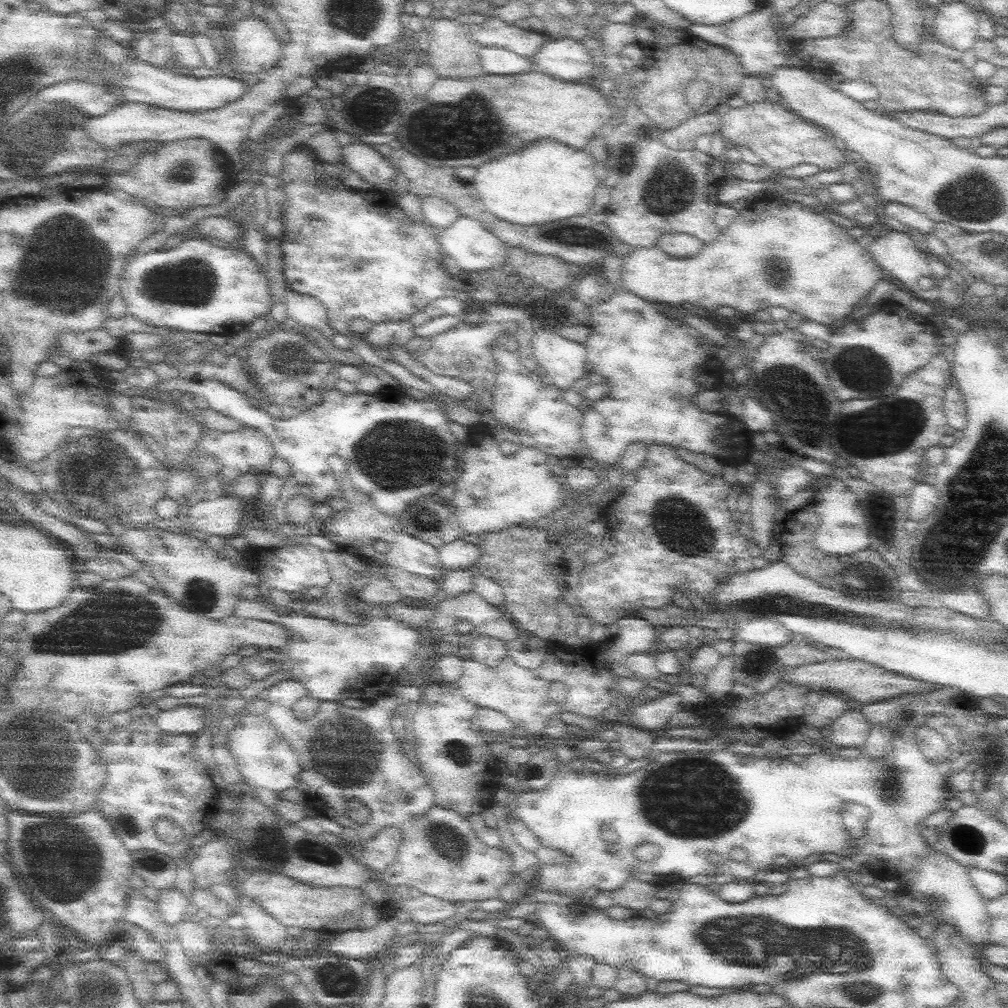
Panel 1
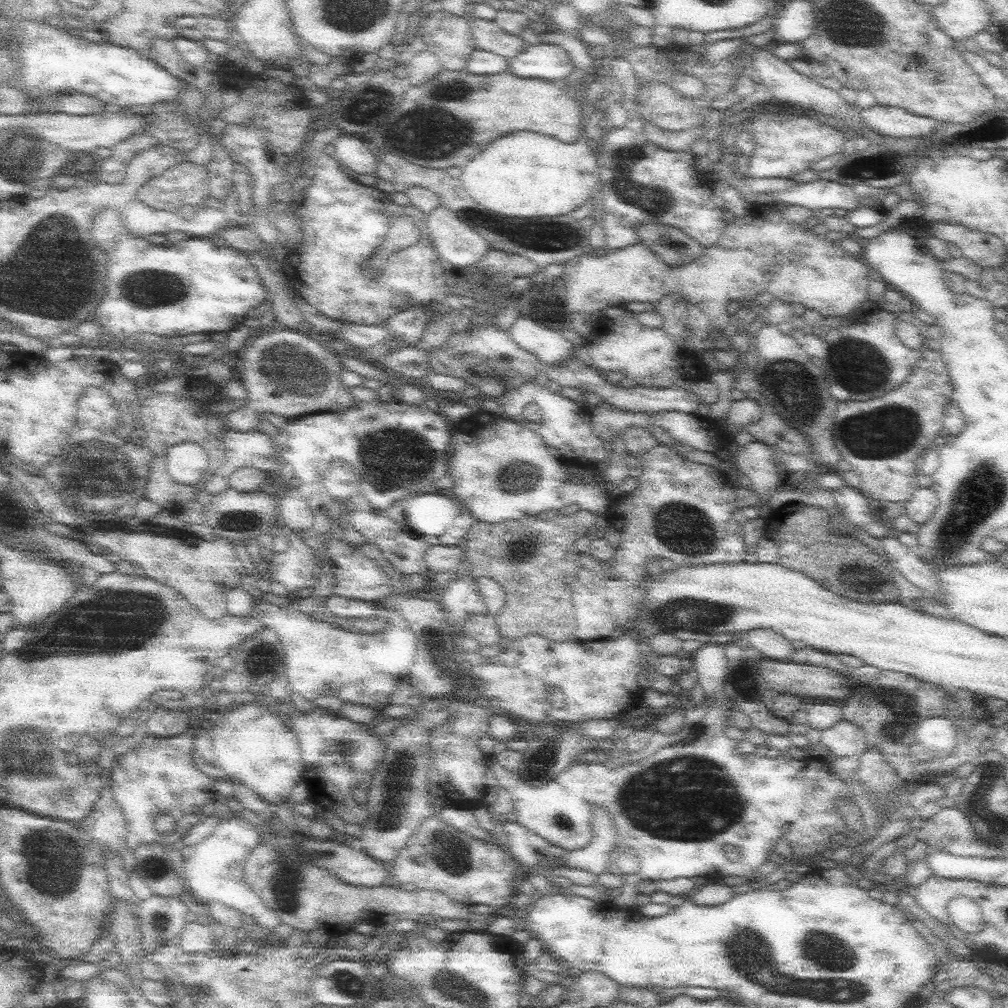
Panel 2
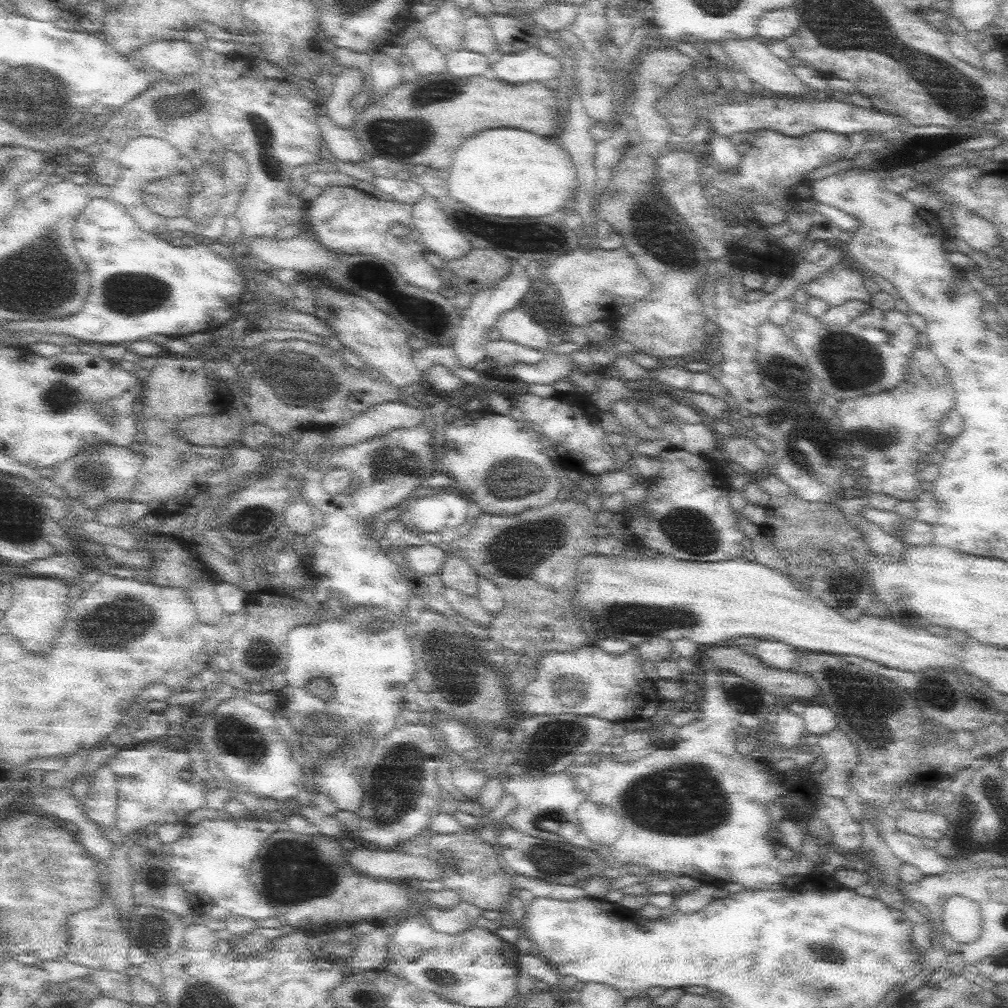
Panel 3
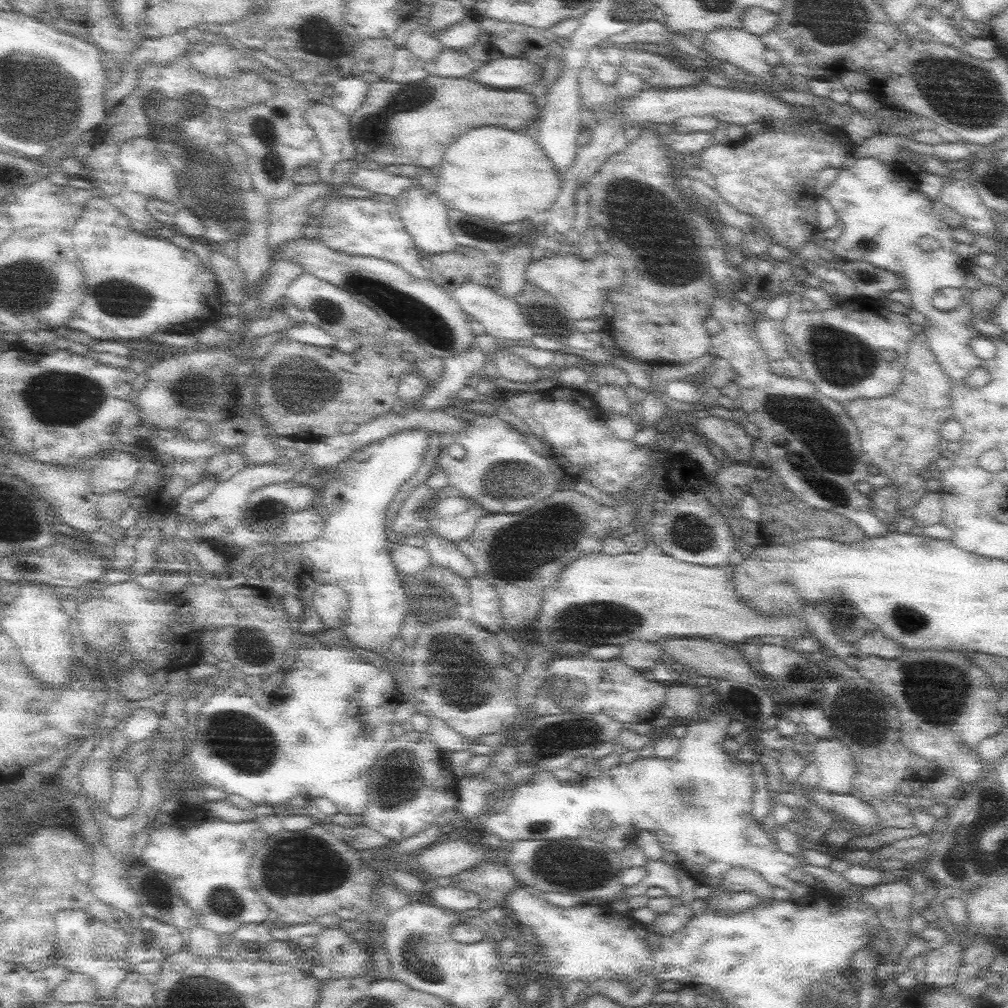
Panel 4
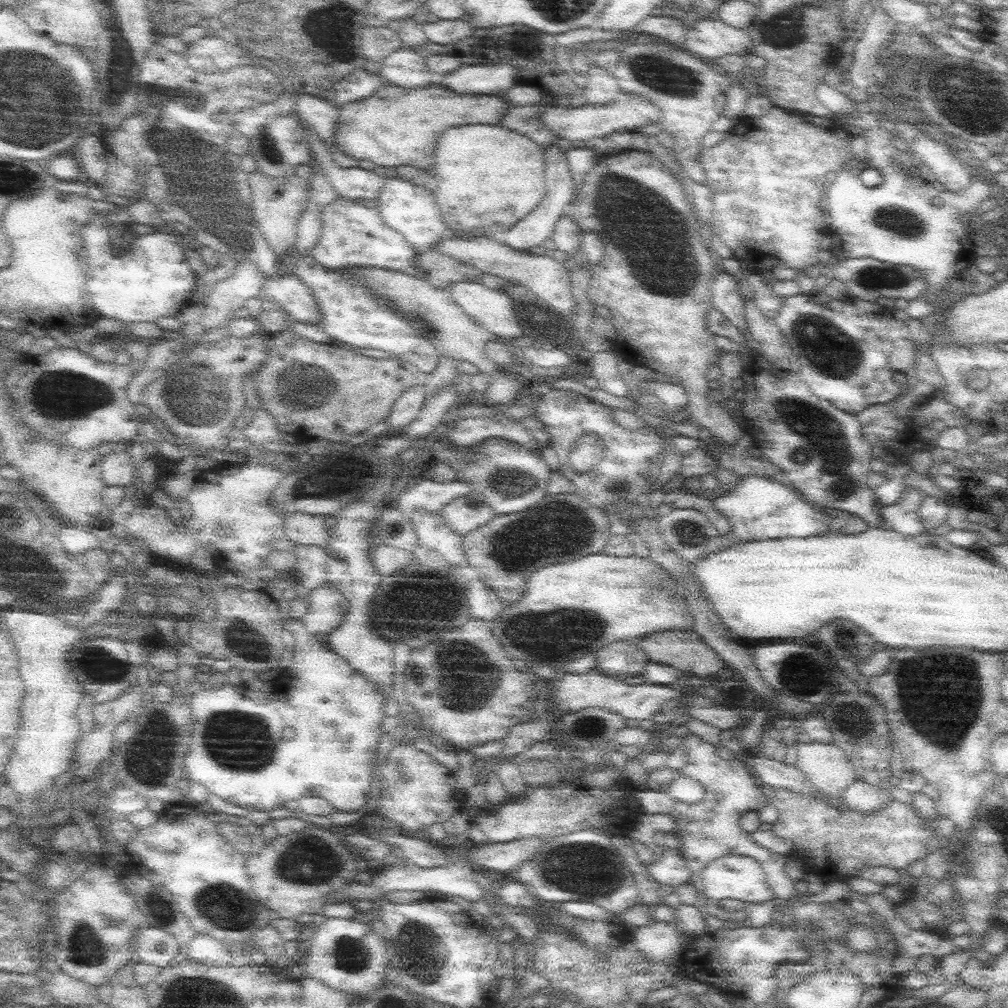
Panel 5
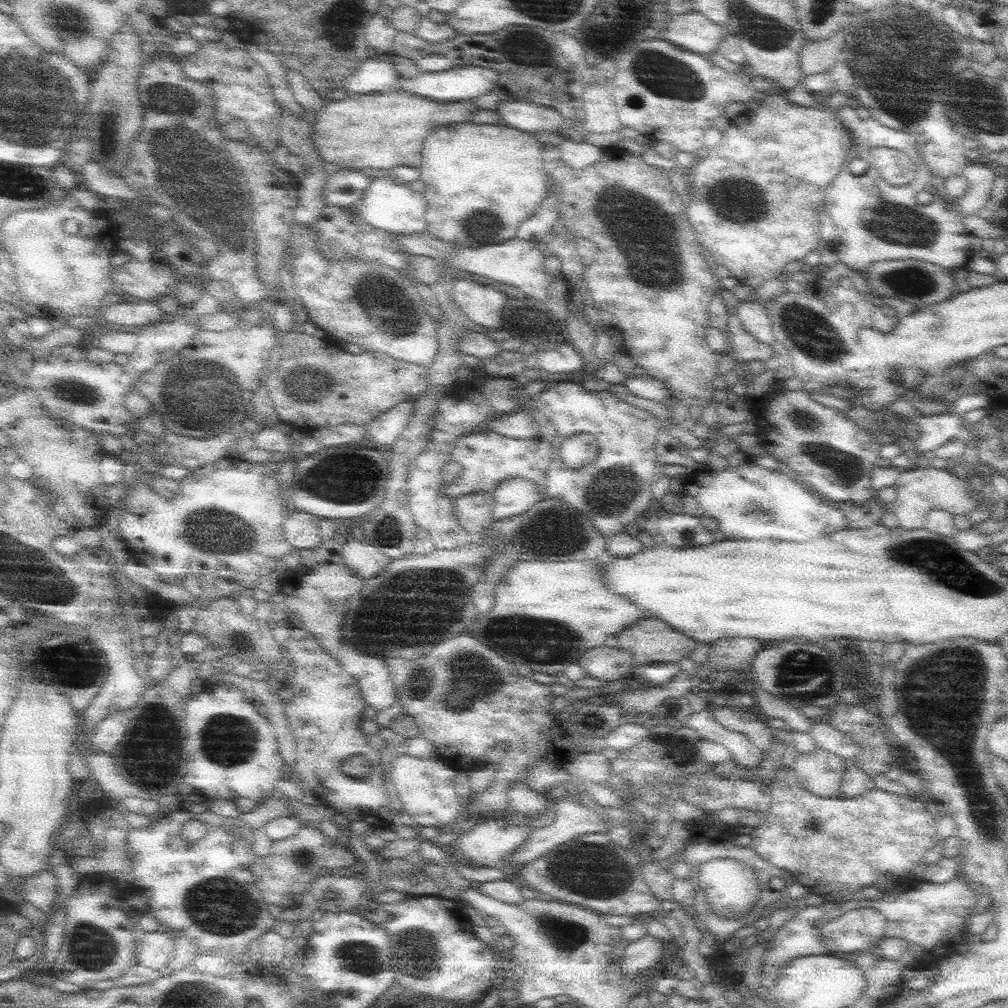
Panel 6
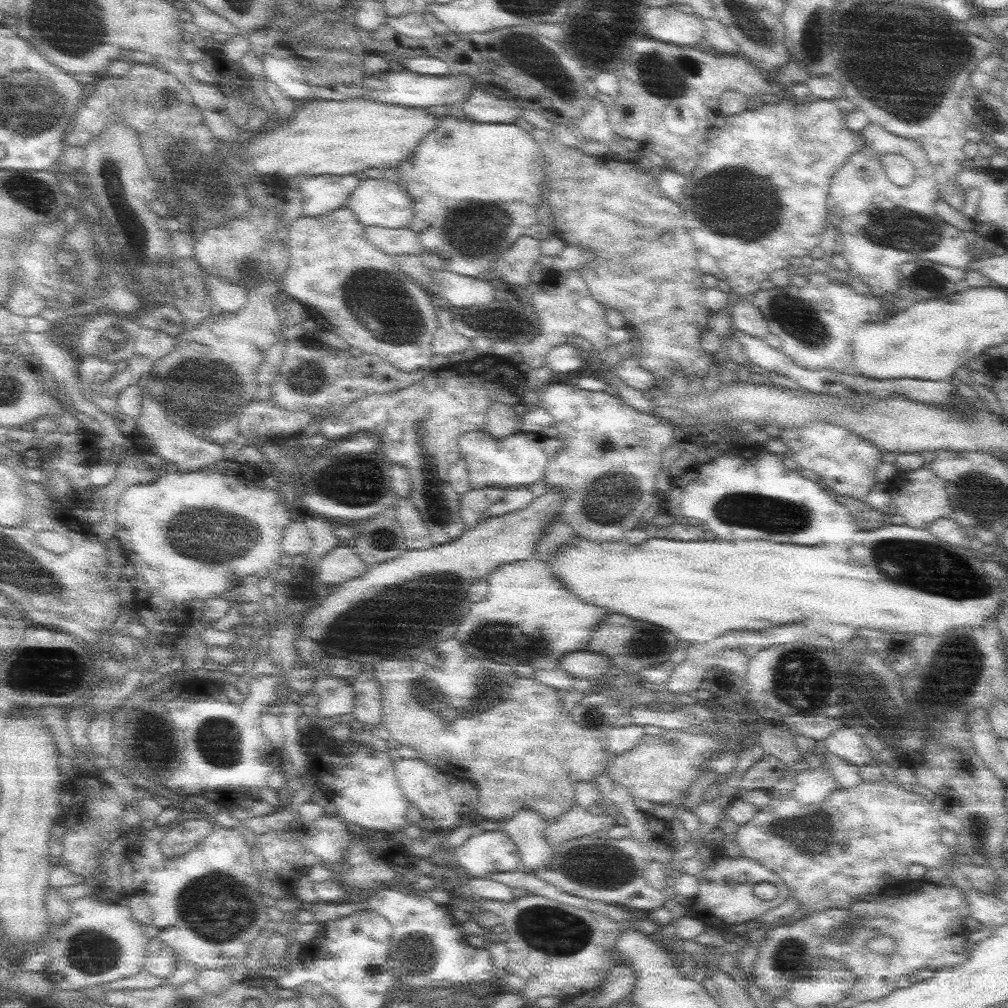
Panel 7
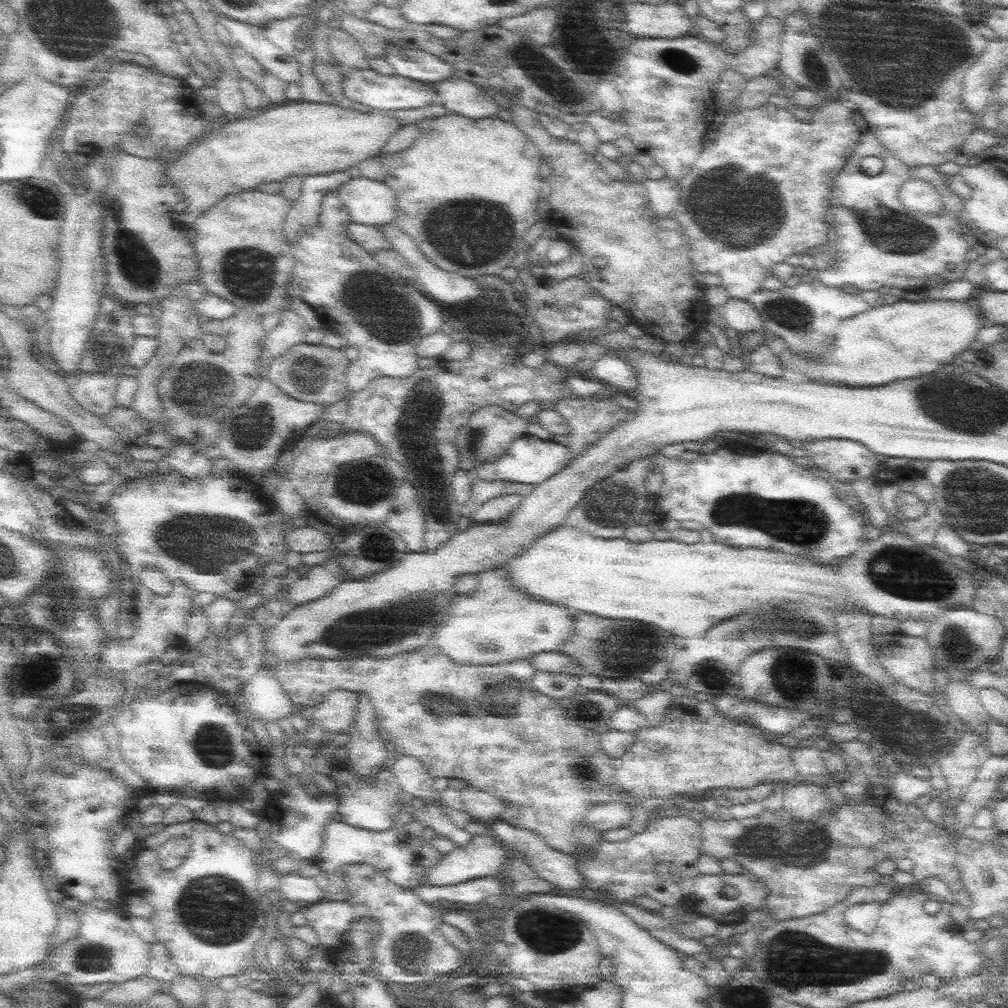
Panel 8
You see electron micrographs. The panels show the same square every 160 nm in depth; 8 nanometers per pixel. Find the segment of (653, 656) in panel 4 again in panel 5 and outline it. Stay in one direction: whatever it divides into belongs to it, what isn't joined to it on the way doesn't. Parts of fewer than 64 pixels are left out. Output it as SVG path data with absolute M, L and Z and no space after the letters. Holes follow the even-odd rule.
M636 639L612 642L596 651L594 656L596 667L618 680L643 675L648 664L648 658Z

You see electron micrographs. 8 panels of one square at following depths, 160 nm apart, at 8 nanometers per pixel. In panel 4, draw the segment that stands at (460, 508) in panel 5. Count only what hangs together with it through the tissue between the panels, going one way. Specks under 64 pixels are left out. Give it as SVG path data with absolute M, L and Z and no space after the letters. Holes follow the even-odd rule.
M467 498L468 508L458 516L450 518L438 518L433 520L434 532L446 540L459 543L462 540L466 540L475 529L478 521L486 516L487 510L475 500Z

